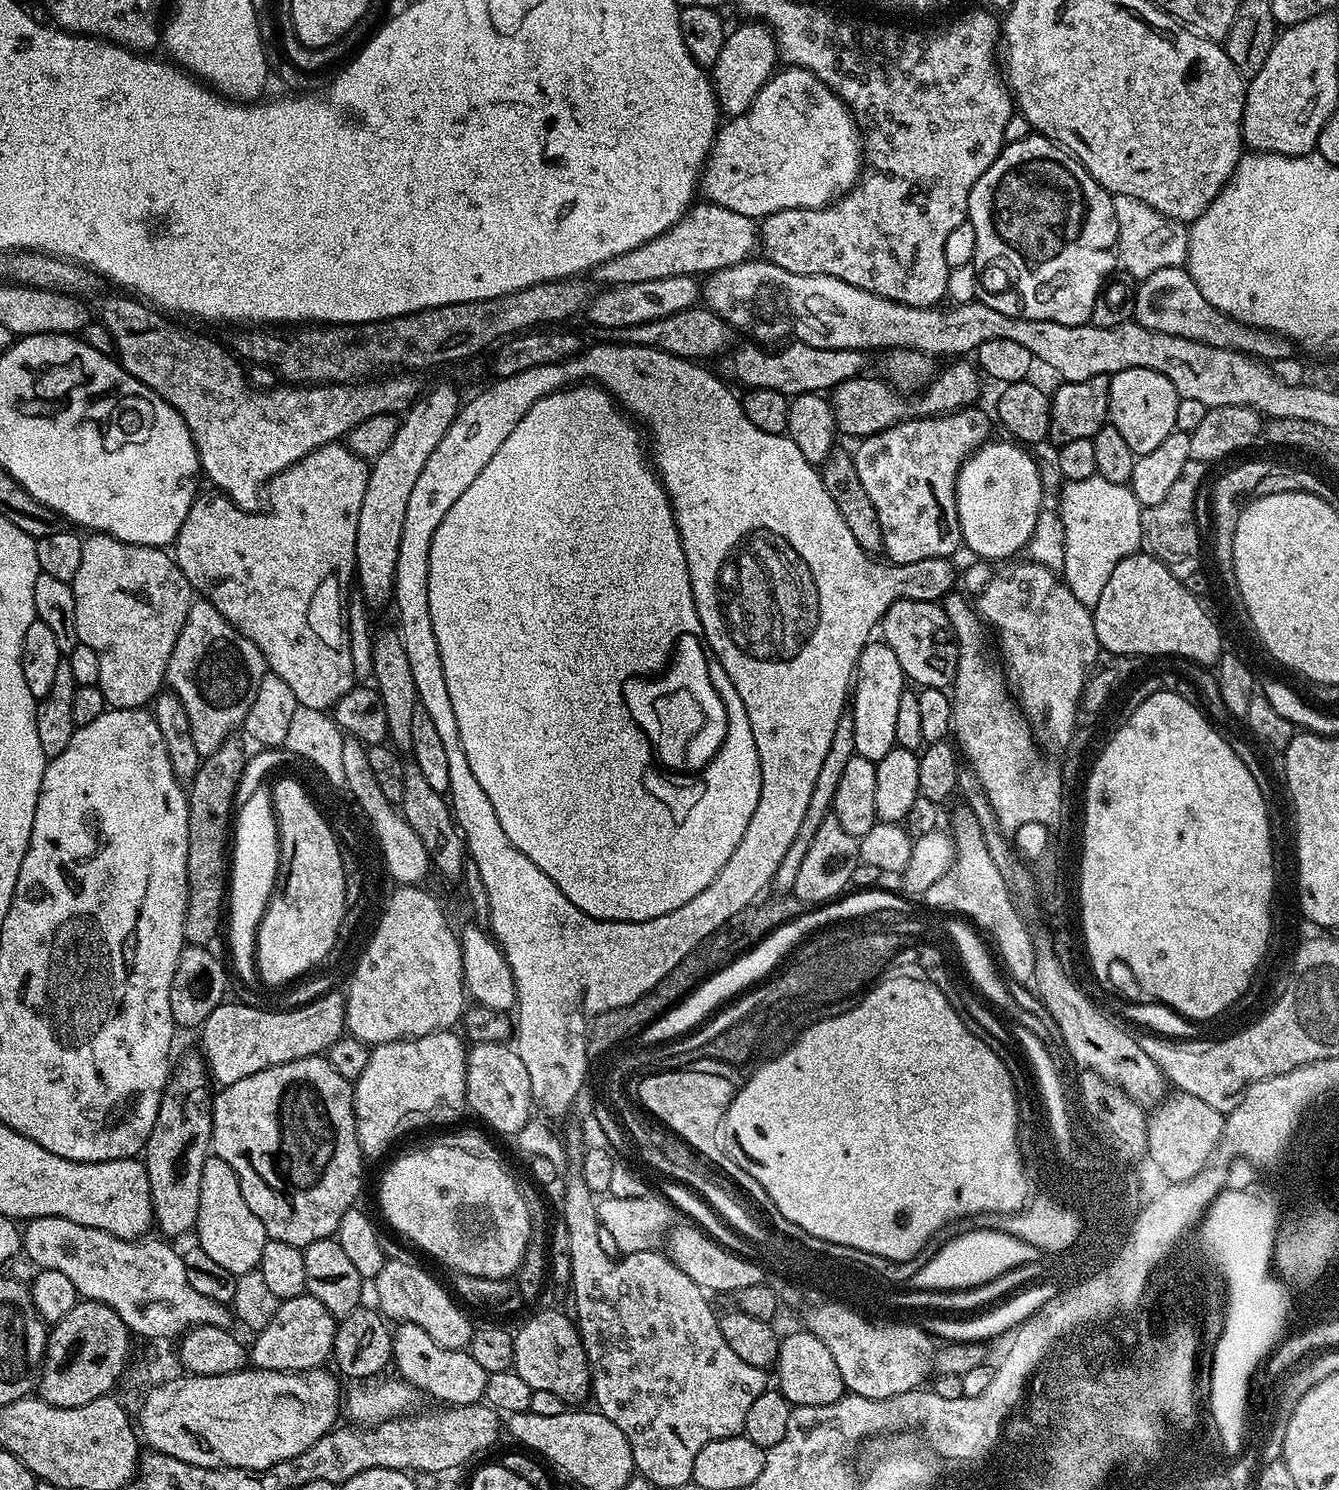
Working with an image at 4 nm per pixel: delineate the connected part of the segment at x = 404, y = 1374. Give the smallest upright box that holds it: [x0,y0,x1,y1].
[392,1325,488,1405]

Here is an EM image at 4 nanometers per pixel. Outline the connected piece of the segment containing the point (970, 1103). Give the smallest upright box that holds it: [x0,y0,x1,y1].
[722,980,1029,1261]

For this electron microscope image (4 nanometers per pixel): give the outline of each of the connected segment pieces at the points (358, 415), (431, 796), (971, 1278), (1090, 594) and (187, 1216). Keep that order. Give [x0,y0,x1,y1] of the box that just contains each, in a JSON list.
[[98,294,422,512],[398,762,466,877],[910,1229,1033,1291],[1058,475,1142,608],[142,1050,214,1238]]

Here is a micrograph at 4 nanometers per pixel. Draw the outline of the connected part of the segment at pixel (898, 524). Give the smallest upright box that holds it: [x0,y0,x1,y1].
[854,406,993,565]

